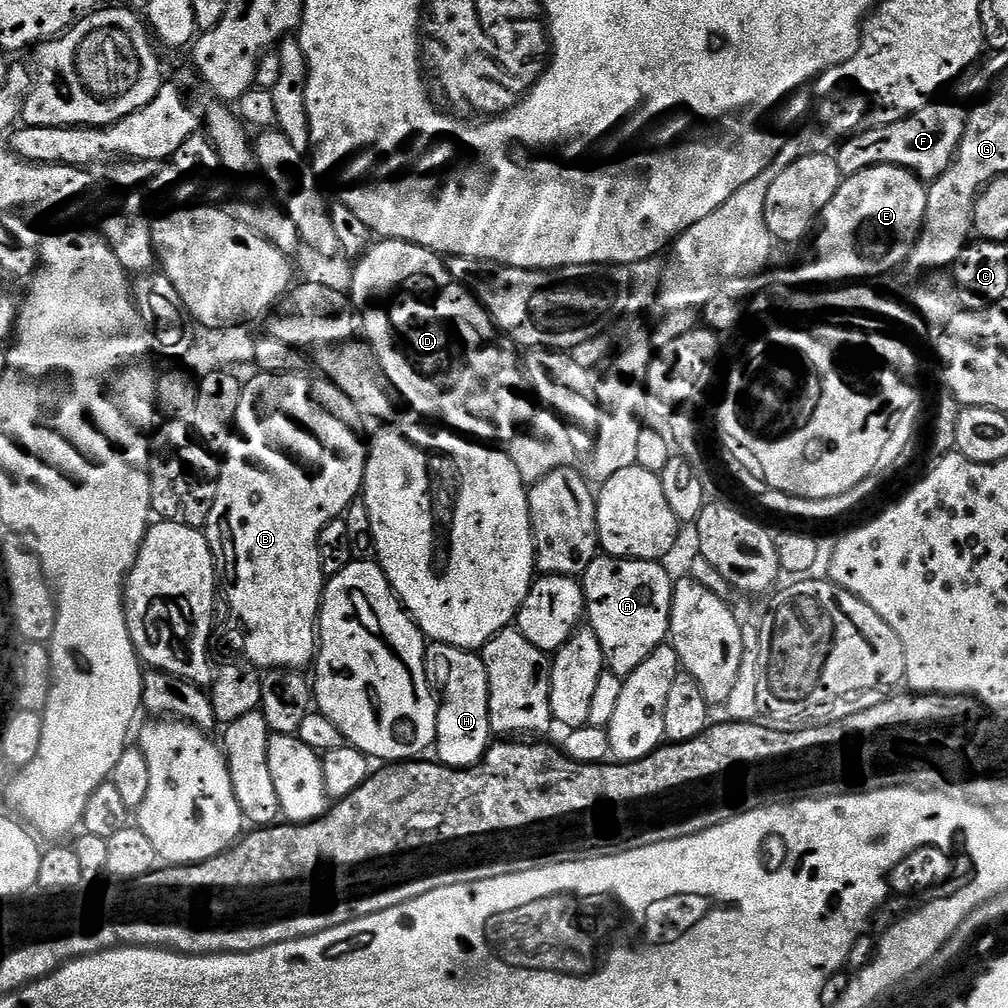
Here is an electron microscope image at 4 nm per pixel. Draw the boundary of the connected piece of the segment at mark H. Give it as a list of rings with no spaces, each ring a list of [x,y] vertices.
[[[462,648],[443,649],[448,663],[448,685],[439,701],[440,717],[436,720],[436,742],[439,763],[448,768],[473,768],[480,763],[494,740],[488,705],[488,675],[483,659],[475,651]]]

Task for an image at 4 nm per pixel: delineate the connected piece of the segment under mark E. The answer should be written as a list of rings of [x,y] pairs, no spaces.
[[[879,164],[858,174],[841,179],[840,189],[830,198],[824,215],[815,229],[816,257],[808,260],[796,276],[804,286],[828,286],[833,282],[872,282],[875,276],[884,276],[903,265],[916,244],[926,214],[928,189],[925,181],[906,168],[893,164]]]

